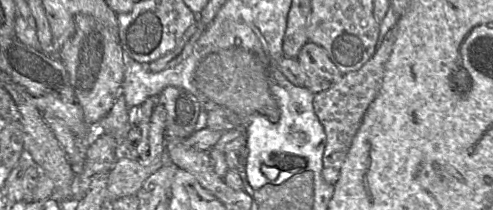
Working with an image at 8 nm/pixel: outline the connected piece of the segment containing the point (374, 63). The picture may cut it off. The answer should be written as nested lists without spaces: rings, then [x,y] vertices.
[[[394,26],[385,35],[373,56],[360,69],[343,74],[328,89],[320,91],[314,96],[314,112],[322,124],[326,135],[322,170],[322,176],[326,184],[335,183],[338,180],[352,140],[368,107],[380,90],[385,65],[392,53],[395,33],[396,29]]]

